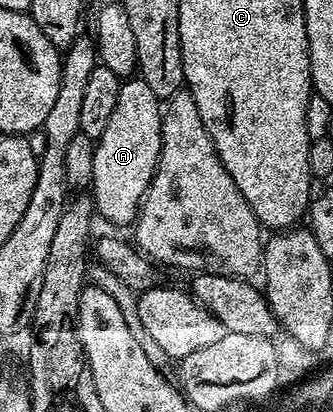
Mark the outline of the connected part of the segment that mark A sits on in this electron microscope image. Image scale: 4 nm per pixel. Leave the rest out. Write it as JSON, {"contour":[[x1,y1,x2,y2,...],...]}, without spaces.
{"contour":[[127,79,123,81,121,91,117,95,117,104,105,131,94,142,93,171,89,186,90,196,93,198,93,209,107,221,115,225,130,226,139,215,139,207,143,204,143,197,151,186,155,168,161,155,161,123,163,122,163,109,161,99,153,95,153,91,141,79]]}

